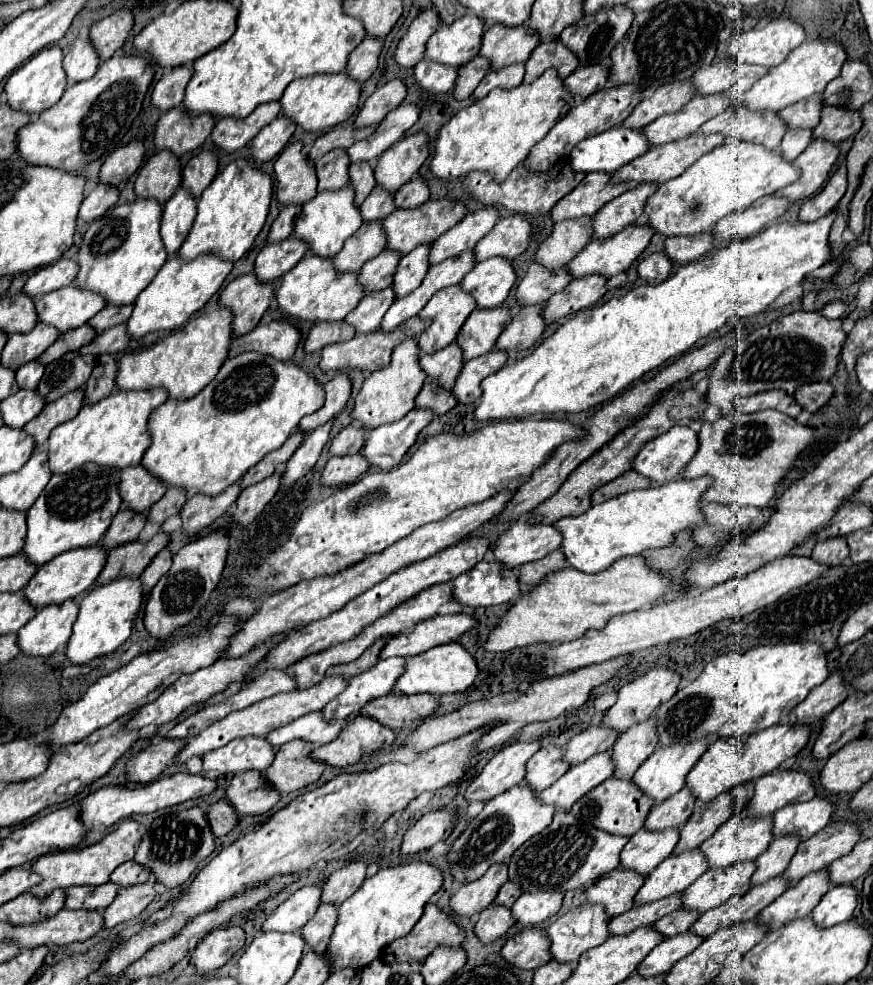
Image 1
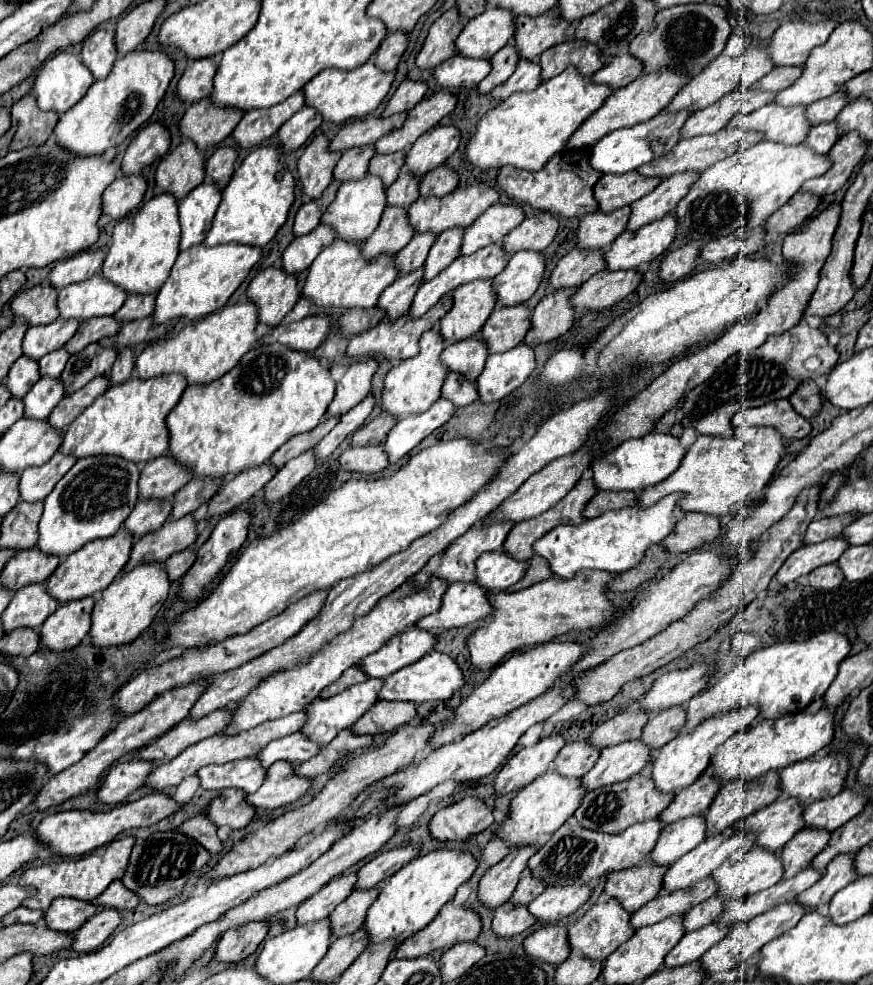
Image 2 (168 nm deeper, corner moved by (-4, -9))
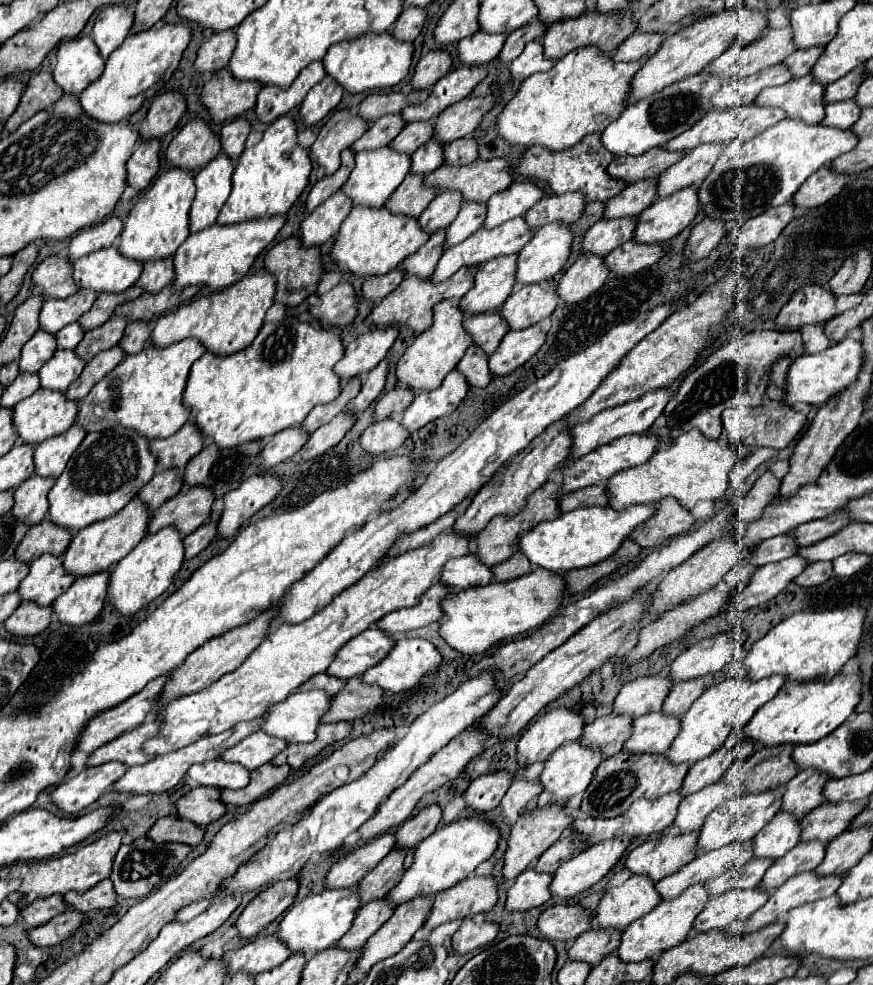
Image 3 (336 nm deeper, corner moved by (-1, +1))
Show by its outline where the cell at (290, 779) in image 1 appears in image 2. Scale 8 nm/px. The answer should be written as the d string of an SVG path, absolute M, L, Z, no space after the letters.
M280 760L268 768L268 776L258 792L248 794L248 804L256 808L280 808L296 802L310 790L310 780L294 774L294 764Z

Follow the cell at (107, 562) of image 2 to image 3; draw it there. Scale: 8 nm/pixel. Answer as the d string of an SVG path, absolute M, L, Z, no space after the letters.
M133 498L133 502L129 502L129 506L121 510L121 514L113 514L113 518L105 518L105 522L95 522L95 526L79 530L73 536L67 552L63 554L63 566L75 576L87 576L101 570L109 570L143 540L143 536L147 534L149 516L151 512L145 502L141 502L141 498Z

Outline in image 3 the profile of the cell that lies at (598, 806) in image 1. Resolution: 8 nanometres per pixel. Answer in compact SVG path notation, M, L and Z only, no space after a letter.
M617 752L615 756L603 760L583 794L581 810L593 818L615 818L637 800L637 798L659 798L663 794L681 788L689 764L673 764L665 754L633 754Z

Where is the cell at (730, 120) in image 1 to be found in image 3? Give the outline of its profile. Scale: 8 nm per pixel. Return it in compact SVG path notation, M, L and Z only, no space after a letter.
M807 74L803 78L793 78L789 84L767 88L757 96L755 104L777 106L787 112L789 118L801 118L807 124L819 124L825 118L823 102L825 86Z

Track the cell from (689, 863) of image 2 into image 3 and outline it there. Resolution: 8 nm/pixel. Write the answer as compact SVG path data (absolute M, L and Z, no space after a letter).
M767 790L763 794L749 794L743 792L727 802L723 802L721 806L717 806L705 820L705 826L701 828L701 836L699 836L699 852L709 852L715 848L721 848L729 842L735 840L749 840L753 838L779 810L781 810L781 798L783 798L783 790Z

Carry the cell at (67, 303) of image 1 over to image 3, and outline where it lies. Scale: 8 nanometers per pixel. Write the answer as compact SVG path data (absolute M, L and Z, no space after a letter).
M117 246L101 248L73 262L73 278L79 288L97 292L121 292L141 276L141 262L121 256Z

